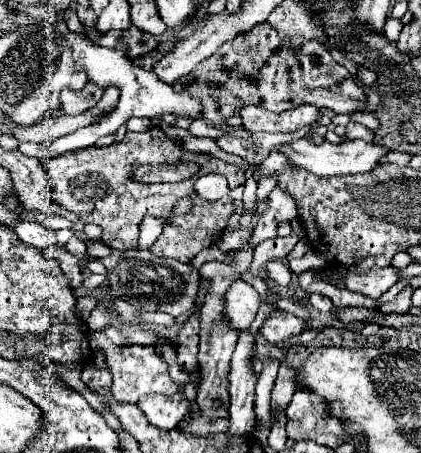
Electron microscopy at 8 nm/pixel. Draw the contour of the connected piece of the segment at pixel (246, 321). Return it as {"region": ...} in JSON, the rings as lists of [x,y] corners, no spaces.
{"region":[[[234,281],[226,293],[226,317],[230,319],[232,327],[248,329],[254,321],[258,311],[260,295],[258,291],[246,281]]]}

